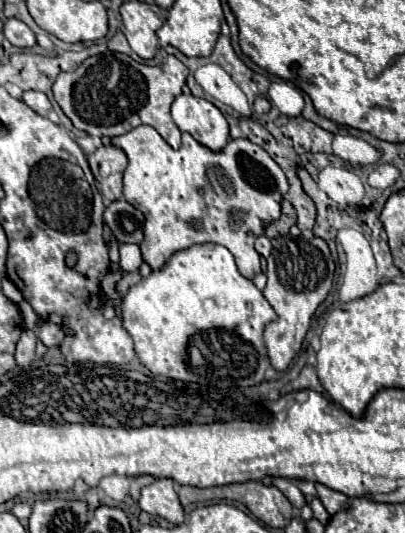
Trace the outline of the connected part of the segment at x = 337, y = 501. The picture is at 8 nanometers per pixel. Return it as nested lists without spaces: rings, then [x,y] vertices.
[[[319,482],[315,484],[315,488],[317,488],[317,496],[319,496],[321,504],[325,506],[325,510],[327,510],[331,516],[333,516],[335,512],[343,510],[343,506],[347,506],[347,496],[345,496],[345,494],[335,492],[335,490],[319,484]]]

